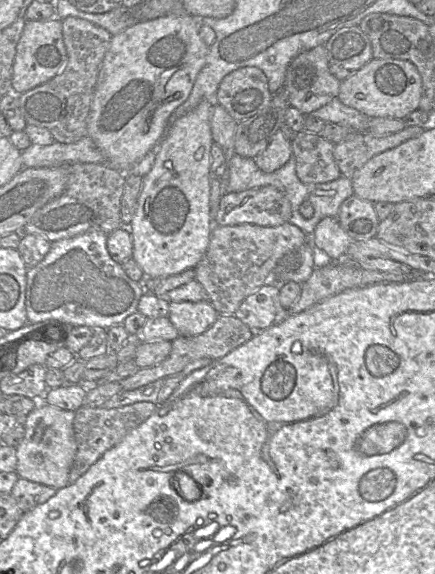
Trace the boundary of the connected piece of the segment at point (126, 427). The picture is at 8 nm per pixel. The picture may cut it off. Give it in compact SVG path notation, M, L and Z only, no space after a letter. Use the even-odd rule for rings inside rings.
M136 402L122 407L105 409L103 407L81 406L75 411L73 422L77 452L69 473L69 484L81 477L110 448L120 442L131 430L141 425L156 410L152 402Z

